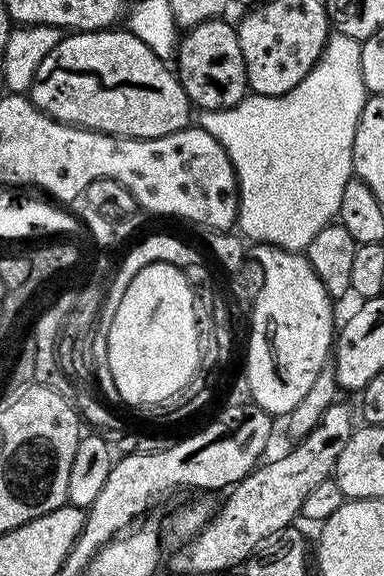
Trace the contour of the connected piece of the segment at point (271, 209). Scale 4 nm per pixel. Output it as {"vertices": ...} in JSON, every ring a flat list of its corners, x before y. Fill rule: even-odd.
{"vertices":[[330,33,327,44,311,72,291,88,283,96,263,96,262,94,248,93,245,99,231,108,222,110,203,110,200,111,199,125,201,129,206,130,227,152,231,160,233,170,237,174,237,189,239,191,239,201,237,203,237,220,236,225,241,226,241,230,250,238,250,243,264,244,267,246,278,246,280,250,304,251,305,247,315,240,315,232,319,232,324,226,330,225,337,218,339,212,339,200,343,200,343,188,347,188,350,178,354,177,353,173,353,145,355,144,355,132,359,124,359,116,365,107,367,91,363,84,363,64,361,63,361,42,356,38,339,34]]}

